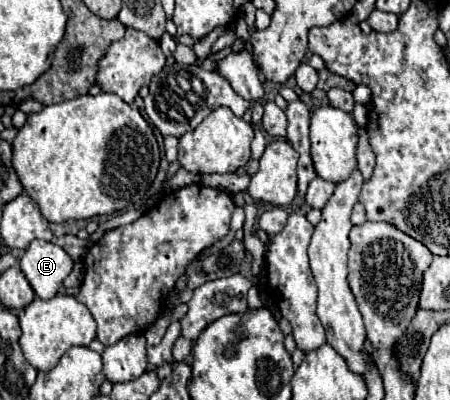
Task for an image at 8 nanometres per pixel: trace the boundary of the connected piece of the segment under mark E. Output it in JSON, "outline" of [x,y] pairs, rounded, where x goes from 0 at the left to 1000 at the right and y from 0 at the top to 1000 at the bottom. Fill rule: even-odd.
{"outline":[[[78,600],[47,645],[47,675],[91,750],[118,745],[162,675],[158,640],[127,610]]]}

